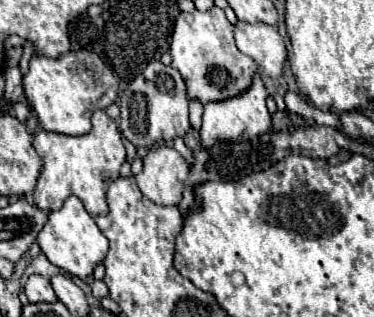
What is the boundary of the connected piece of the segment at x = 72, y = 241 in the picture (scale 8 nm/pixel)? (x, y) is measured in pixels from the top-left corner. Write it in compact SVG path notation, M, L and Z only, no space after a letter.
M71 196L71 198L67 198L67 202L63 204L61 210L55 210L49 214L47 226L37 236L37 244L43 250L43 254L49 258L51 264L59 266L61 270L65 270L71 276L87 278L93 274L95 266L105 260L109 242L97 228L93 216L85 210L83 202L75 196Z

